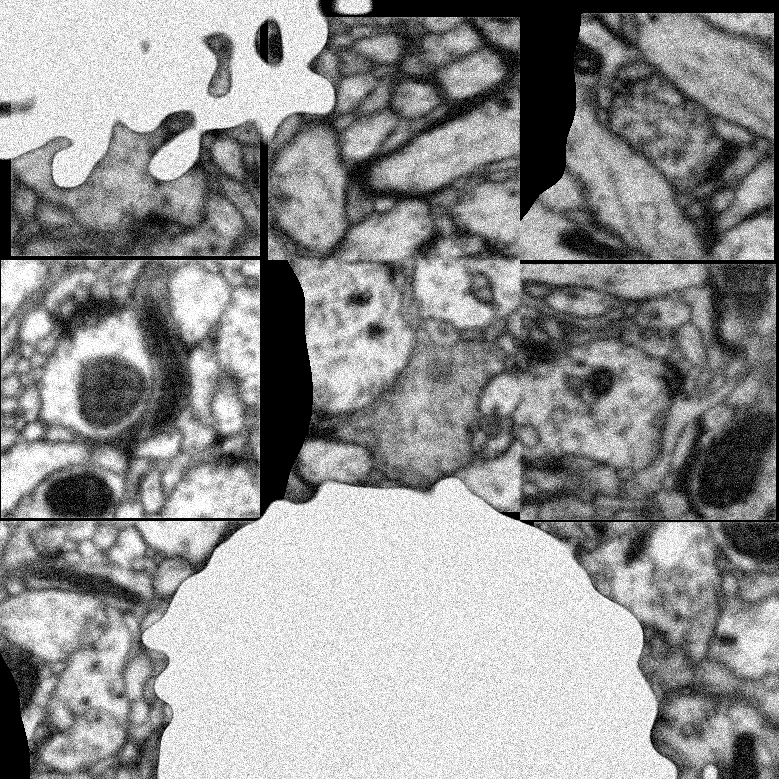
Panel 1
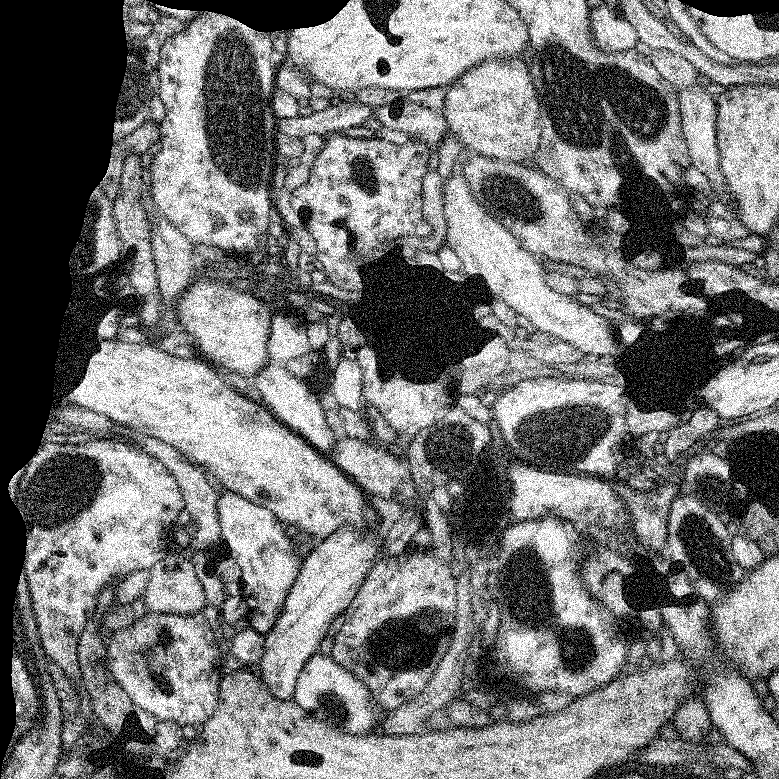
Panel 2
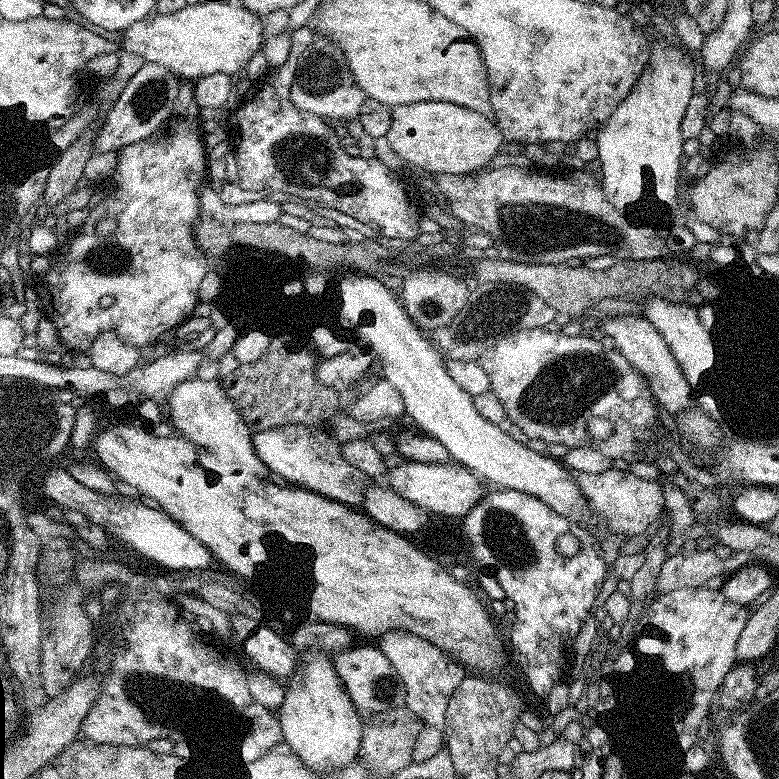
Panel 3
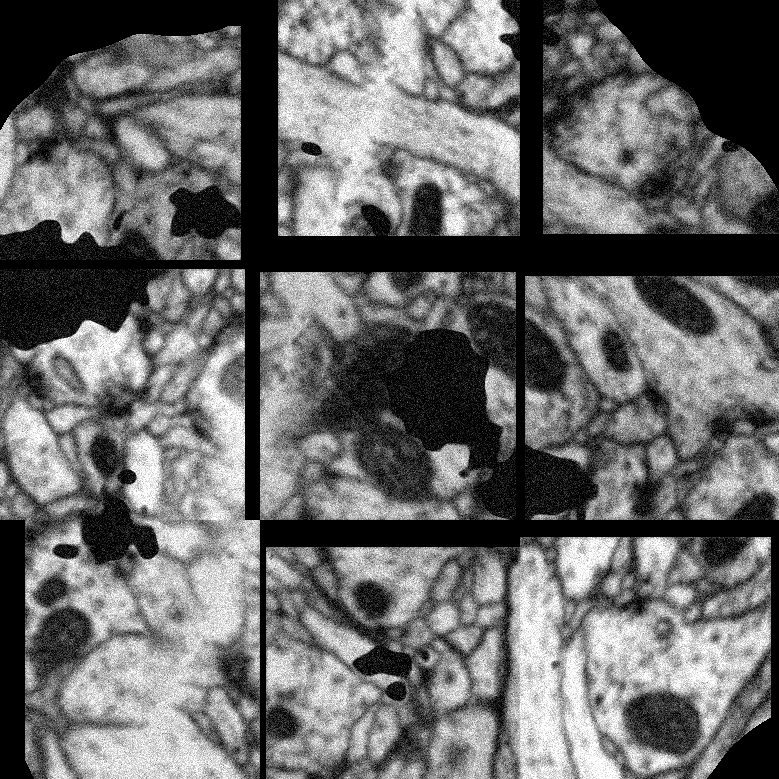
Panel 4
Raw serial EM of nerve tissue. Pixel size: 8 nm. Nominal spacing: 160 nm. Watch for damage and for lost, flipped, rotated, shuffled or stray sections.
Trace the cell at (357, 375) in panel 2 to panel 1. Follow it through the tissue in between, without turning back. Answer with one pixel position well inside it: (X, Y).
(352, 90)

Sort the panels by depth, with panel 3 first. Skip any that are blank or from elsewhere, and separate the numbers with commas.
3, 2, 4, 1

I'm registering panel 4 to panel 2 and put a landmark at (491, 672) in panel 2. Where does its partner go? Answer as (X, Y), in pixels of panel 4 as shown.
(480, 226)

